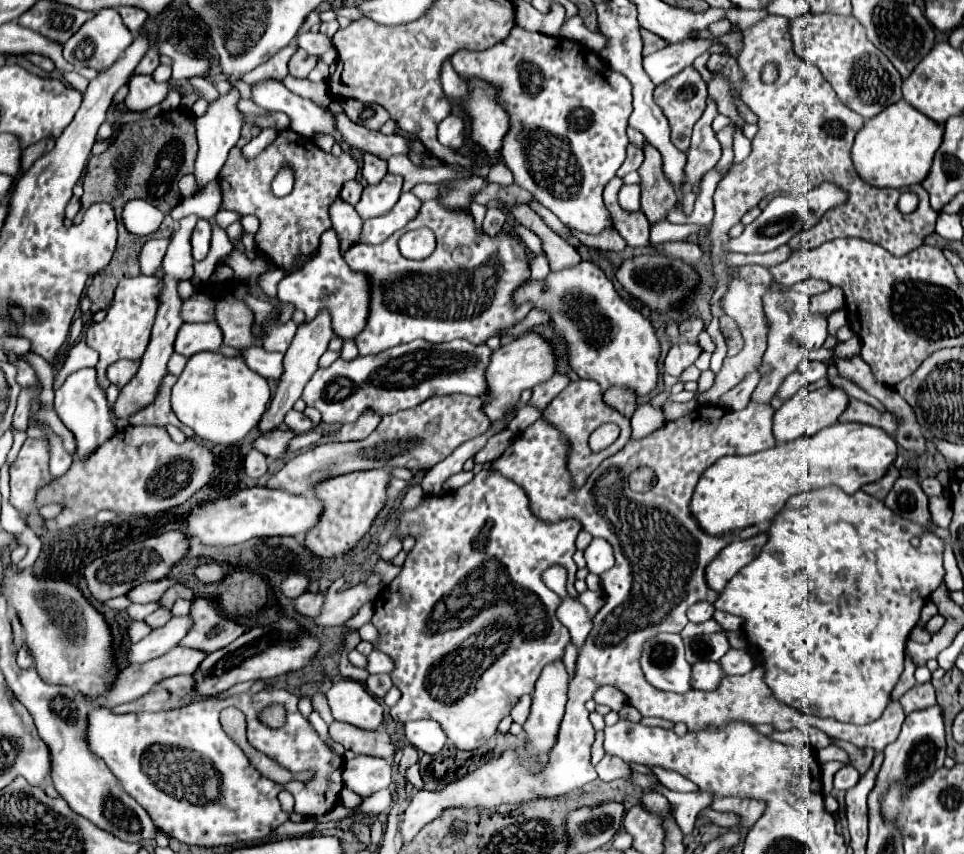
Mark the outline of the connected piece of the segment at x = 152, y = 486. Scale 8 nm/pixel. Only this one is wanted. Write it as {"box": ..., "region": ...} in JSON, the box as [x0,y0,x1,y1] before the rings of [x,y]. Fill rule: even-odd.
{"box":[39,425,213,531],"region":[[[129,425],[127,429],[123,429],[115,437],[111,437],[111,441],[103,443],[87,461],[73,461],[71,469],[63,477],[53,479],[47,489],[41,489],[39,505],[57,503],[57,501],[67,503],[67,509],[61,515],[47,521],[49,531],[59,531],[59,529],[71,527],[87,517],[97,515],[97,511],[101,511],[101,509],[113,509],[113,511],[133,515],[133,517],[147,517],[147,515],[165,513],[167,509],[185,503],[197,489],[201,489],[211,479],[211,473],[213,473],[213,455],[207,447],[195,443],[193,439],[187,439],[185,443],[179,445],[169,437],[165,427]]]}

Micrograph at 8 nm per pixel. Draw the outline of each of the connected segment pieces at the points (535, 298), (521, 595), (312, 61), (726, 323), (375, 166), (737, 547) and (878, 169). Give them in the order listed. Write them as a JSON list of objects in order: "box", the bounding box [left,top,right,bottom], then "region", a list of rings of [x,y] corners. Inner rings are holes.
[{"box":[515,261,661,395],"region":[[[581,261],[561,273],[549,273],[545,285],[547,291],[543,291],[543,283],[529,281],[515,293],[515,301],[531,301],[533,307],[551,311],[555,331],[567,339],[569,363],[581,379],[599,381],[601,391],[611,385],[627,385],[637,395],[647,395],[655,389],[661,347],[653,325],[617,295],[613,283],[595,263]]]},{"box":[371,471,581,751],"region":[[[481,471],[471,483],[449,491],[443,497],[431,497],[415,511],[403,513],[399,531],[401,537],[415,535],[417,545],[403,563],[401,573],[383,589],[383,593],[379,593],[371,619],[381,637],[375,647],[395,661],[391,679],[403,693],[399,705],[391,707],[391,717],[401,723],[435,719],[443,725],[449,745],[473,751],[497,731],[499,721],[511,713],[523,695],[533,693],[543,667],[563,657],[563,649],[569,643],[569,631],[555,617],[561,597],[543,583],[541,575],[553,565],[565,567],[567,593],[577,597],[573,587],[577,573],[573,555],[577,551],[575,537],[581,531],[581,523],[577,519],[555,523],[543,521],[531,511],[527,493],[521,485],[499,473]],[[481,589],[489,591],[489,601],[495,603],[463,623],[463,595],[471,599],[471,603],[481,603]]]},{"box":[289,49,317,77],"region":[[[297,49],[297,53],[291,57],[289,61],[289,75],[293,77],[307,77],[311,73],[311,69],[317,65],[317,57],[309,55],[303,49]]]},{"box":[721,315,743,357],"region":[[[723,315],[721,317],[721,331],[723,331],[723,335],[727,339],[727,345],[729,345],[727,355],[729,357],[735,357],[743,349],[743,337],[741,337],[739,327],[735,325],[735,321],[731,321],[731,317]]]},{"box":[361,153,387,183],"region":[[[365,153],[363,157],[363,169],[361,175],[367,179],[367,183],[377,183],[385,177],[387,173],[387,161],[373,155],[373,153]]]},{"box":[707,533,767,591],"region":[[[759,533],[751,539],[737,539],[729,543],[709,565],[707,565],[707,585],[715,591],[723,591],[723,587],[743,569],[767,543],[767,533]]]},{"box":[853,99,943,187],"region":[[[903,99],[883,109],[877,117],[865,121],[863,129],[855,137],[853,163],[857,173],[877,187],[909,187],[921,183],[929,175],[935,151],[943,143],[943,125],[931,121]]]}]

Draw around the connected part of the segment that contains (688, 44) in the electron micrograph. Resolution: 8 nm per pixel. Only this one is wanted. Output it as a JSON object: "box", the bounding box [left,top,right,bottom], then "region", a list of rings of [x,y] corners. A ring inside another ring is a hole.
{"box":[643,39,725,85],"region":[[[685,39],[673,45],[667,45],[665,49],[649,55],[643,59],[643,67],[651,81],[655,85],[665,83],[679,71],[683,71],[687,65],[693,65],[693,61],[703,53],[724,53],[725,46],[721,43],[713,44],[709,39]]]}

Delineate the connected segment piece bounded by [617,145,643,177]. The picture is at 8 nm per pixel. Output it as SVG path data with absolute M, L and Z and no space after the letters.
M629 145L629 147L627 147L627 157L625 157L625 163L619 167L617 177L625 177L627 173L637 171L641 163L643 163L643 151L641 151L639 147L635 147L635 145Z

